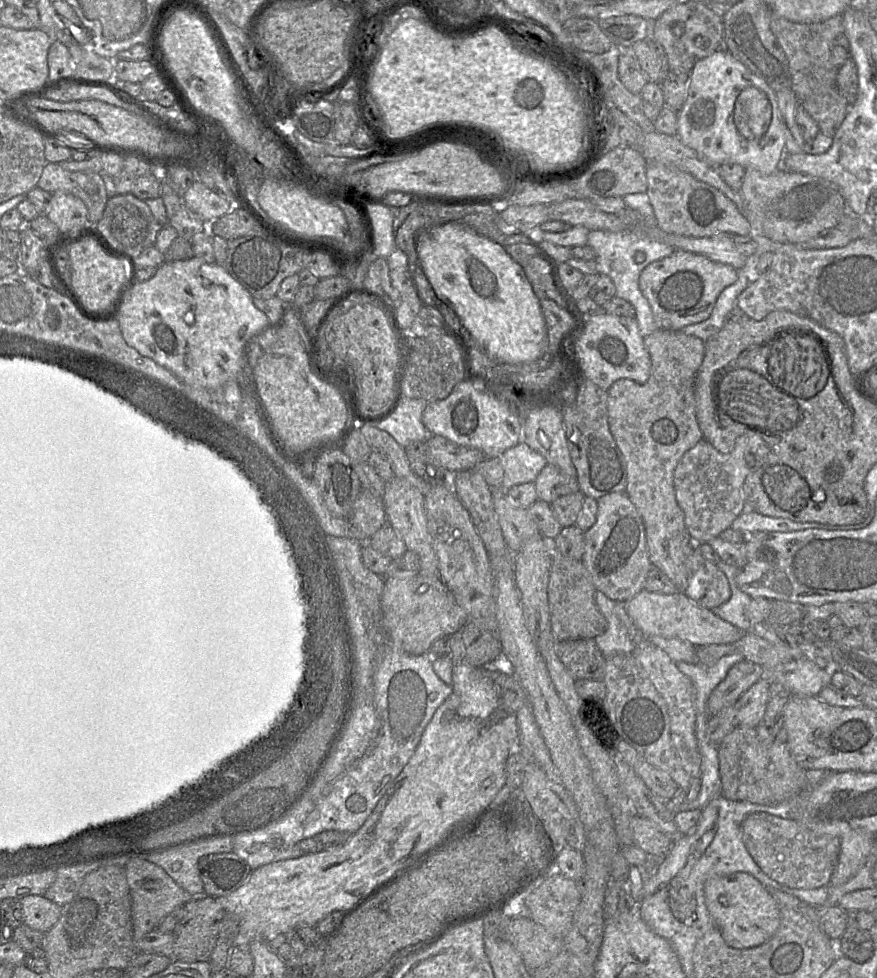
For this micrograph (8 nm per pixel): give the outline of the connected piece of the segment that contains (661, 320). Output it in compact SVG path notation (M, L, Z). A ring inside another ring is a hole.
M683 250L652 262L641 272L639 288L647 299L659 329L681 330L702 322L712 313L720 293L736 282L738 270L709 258Z

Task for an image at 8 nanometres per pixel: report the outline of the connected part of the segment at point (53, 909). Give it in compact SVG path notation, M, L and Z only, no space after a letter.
M27 896L19 901L22 909L22 923L43 934L58 921L61 906L44 896Z

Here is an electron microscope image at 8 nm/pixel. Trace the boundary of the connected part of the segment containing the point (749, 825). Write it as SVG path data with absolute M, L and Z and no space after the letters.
M767 813L747 816L742 822L741 830L748 853L771 879L800 889L816 889L829 884L838 861L840 838L815 832L802 821Z

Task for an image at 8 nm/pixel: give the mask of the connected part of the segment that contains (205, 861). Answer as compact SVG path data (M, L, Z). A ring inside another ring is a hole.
M233 852L209 854L198 861L198 869L205 894L224 897L243 886L253 870Z

